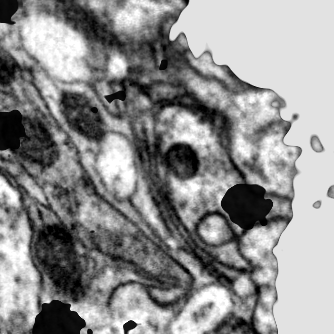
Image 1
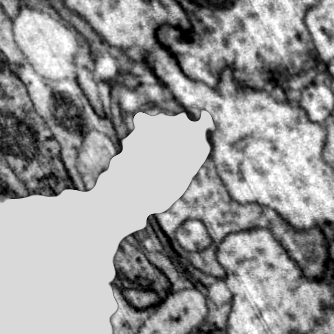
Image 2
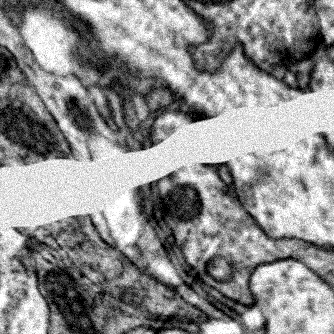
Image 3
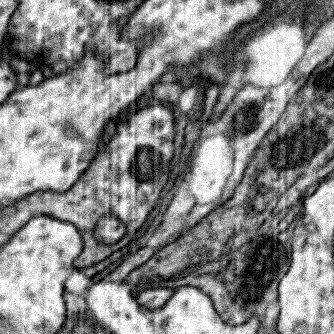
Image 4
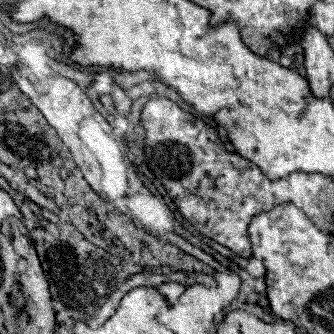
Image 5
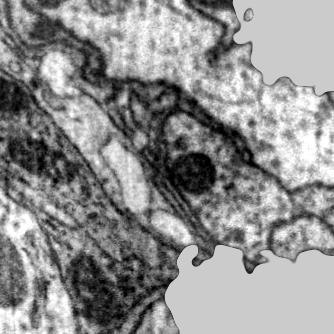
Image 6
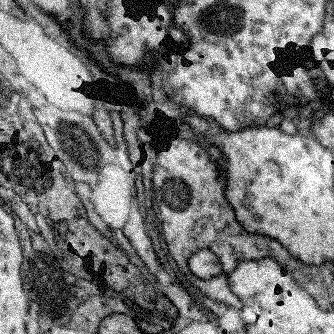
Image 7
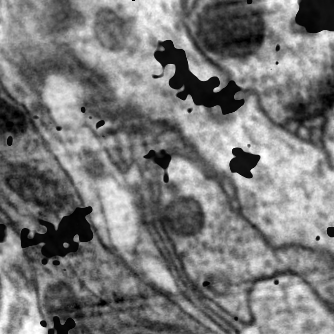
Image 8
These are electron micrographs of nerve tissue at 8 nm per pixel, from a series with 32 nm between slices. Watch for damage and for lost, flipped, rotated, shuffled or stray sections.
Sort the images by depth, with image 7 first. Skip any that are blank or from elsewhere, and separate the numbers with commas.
7, 1, 2, 4, 3, 8, 6, 5

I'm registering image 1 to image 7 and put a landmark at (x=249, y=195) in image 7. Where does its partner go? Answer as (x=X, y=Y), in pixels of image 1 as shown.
(x=255, y=157)

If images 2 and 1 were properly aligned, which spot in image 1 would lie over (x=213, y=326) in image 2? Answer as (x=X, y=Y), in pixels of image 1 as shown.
(x=239, y=319)

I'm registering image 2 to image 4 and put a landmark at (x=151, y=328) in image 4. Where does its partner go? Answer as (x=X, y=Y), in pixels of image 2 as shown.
(x=140, y=330)

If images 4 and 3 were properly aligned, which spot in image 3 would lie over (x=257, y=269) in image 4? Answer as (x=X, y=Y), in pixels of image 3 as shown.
(x=72, y=296)

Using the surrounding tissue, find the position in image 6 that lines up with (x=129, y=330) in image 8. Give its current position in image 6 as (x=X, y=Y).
(x=155, y=291)

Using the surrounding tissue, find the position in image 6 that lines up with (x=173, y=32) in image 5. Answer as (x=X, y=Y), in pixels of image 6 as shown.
(x=189, y=46)

